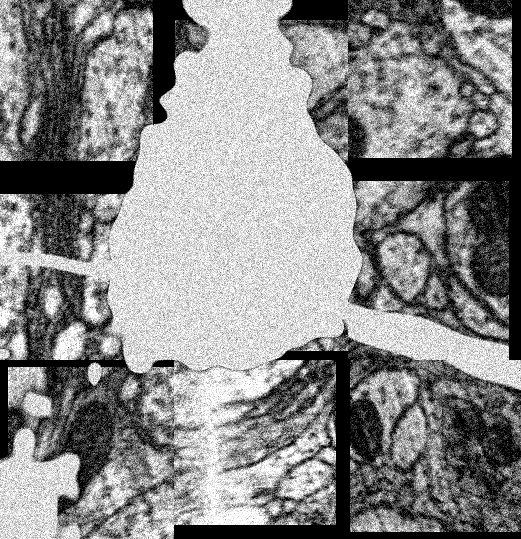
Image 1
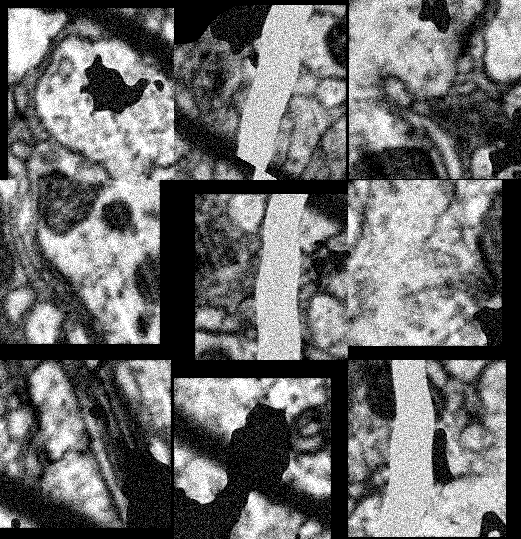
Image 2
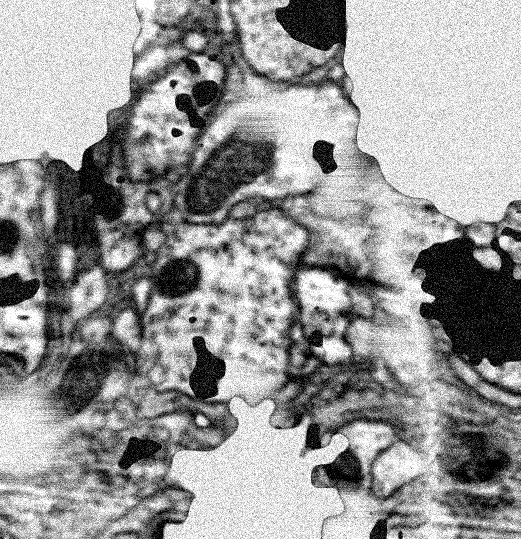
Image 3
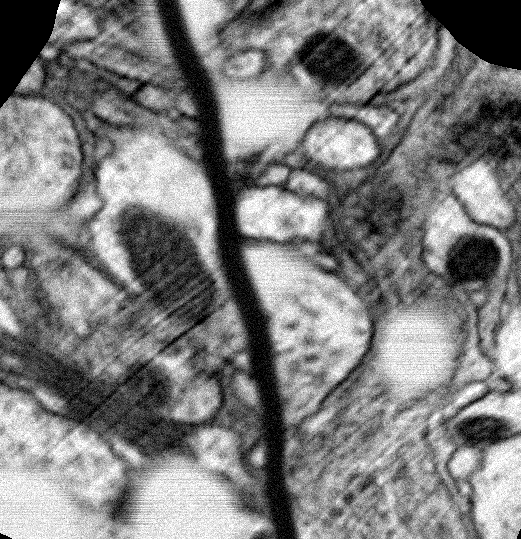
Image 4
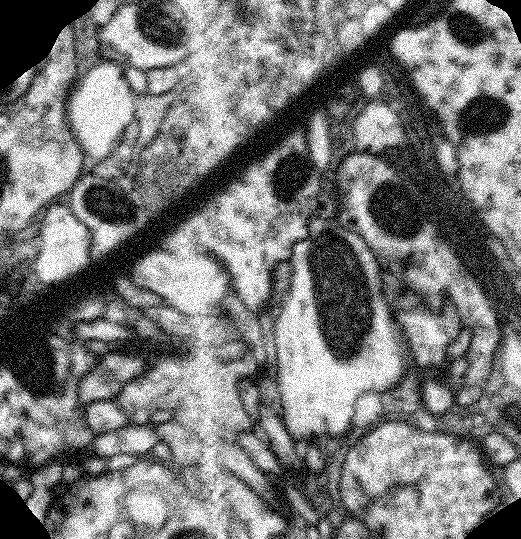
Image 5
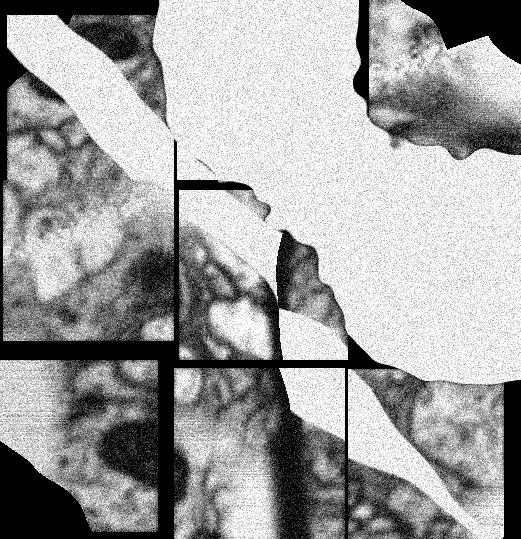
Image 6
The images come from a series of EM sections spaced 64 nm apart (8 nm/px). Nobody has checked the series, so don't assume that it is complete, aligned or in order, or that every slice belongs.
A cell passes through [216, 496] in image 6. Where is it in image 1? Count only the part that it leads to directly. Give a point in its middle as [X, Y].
[484, 123]

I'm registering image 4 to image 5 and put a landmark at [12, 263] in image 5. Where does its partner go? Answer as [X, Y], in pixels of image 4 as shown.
[508, 157]

